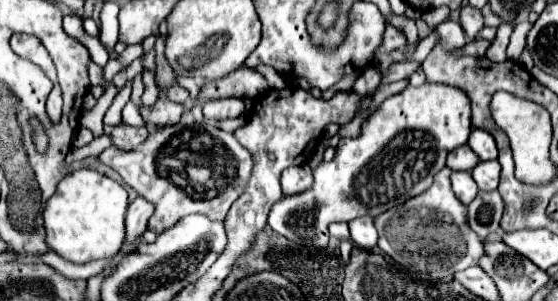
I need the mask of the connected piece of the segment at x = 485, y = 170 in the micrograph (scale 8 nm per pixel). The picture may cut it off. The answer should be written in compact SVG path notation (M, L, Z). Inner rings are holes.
M487 160L487 162L479 162L471 174L473 174L473 180L477 182L479 190L487 192L487 190L497 190L499 186L499 172L501 172L501 166L497 160Z

